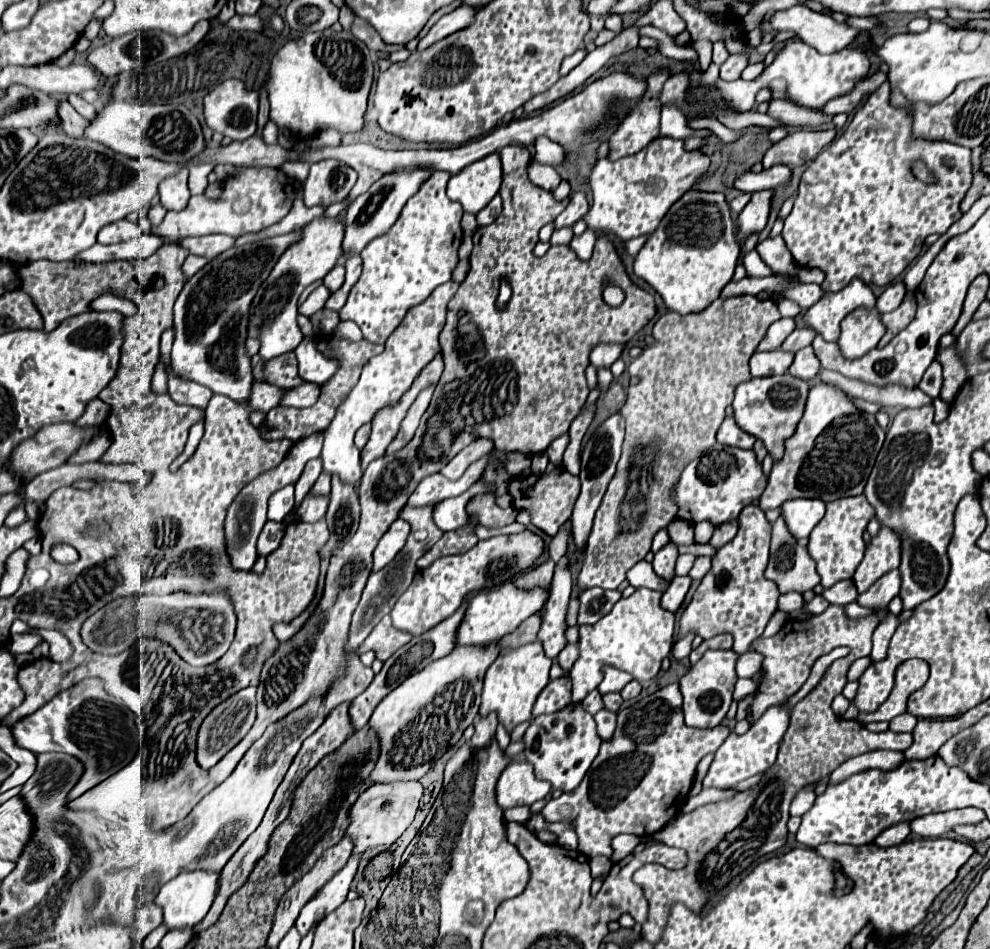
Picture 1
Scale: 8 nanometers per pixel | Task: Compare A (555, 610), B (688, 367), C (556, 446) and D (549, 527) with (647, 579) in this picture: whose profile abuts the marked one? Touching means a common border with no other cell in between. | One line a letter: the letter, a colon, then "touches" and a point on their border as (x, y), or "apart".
A: apart
B: touches (631, 567)
C: apart
D: apart

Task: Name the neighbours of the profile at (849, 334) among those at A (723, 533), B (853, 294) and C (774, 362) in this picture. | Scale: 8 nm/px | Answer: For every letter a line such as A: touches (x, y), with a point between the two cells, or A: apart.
A: apart
B: touches (848, 314)
C: apart

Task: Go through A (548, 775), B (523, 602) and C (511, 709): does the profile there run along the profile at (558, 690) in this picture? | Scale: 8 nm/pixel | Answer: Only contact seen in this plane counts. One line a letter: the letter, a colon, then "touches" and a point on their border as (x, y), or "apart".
A: touches (552, 712)
B: apart
C: touches (537, 698)

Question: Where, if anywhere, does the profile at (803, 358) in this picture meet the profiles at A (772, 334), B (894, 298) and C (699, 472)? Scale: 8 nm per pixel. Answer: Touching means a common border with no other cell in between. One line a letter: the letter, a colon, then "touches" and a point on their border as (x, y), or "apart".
A: apart
B: apart
C: apart

